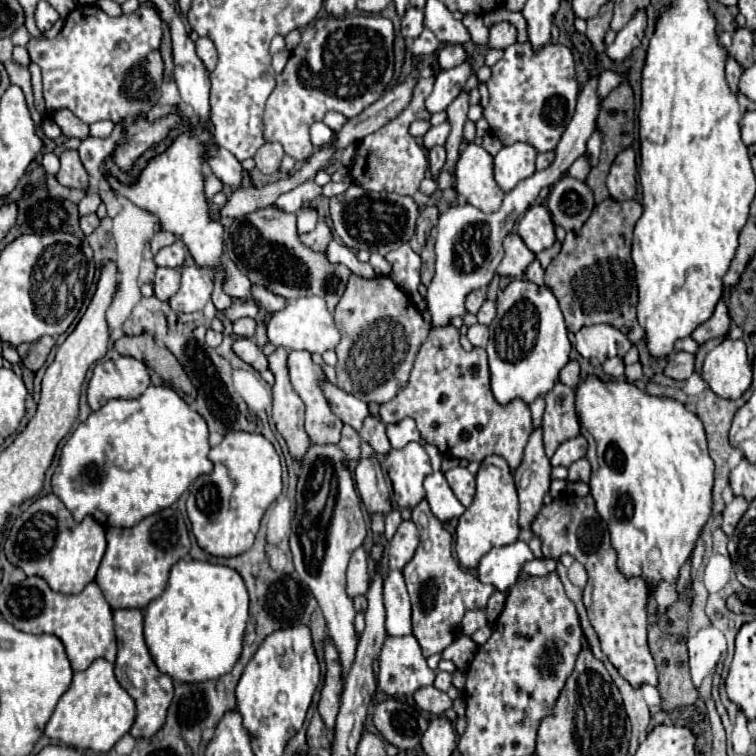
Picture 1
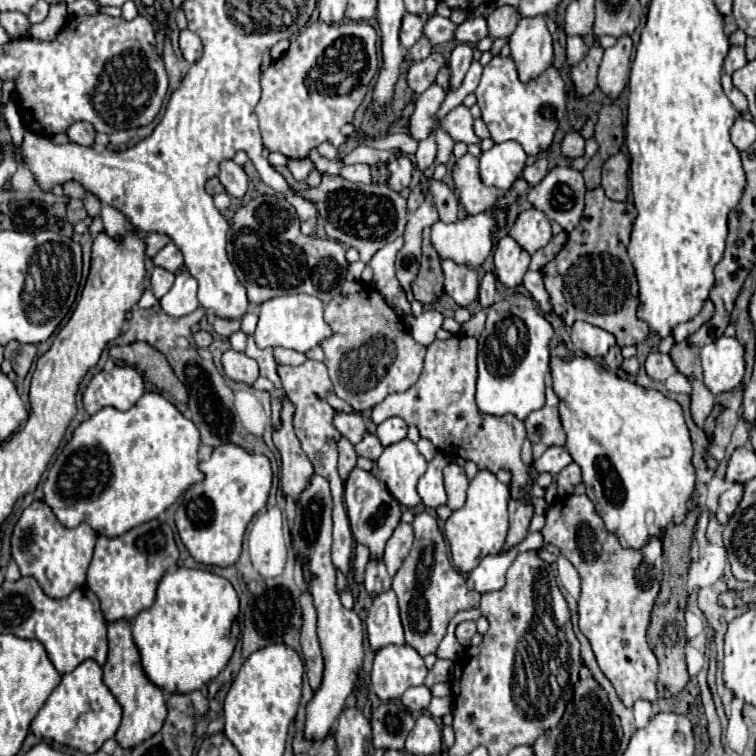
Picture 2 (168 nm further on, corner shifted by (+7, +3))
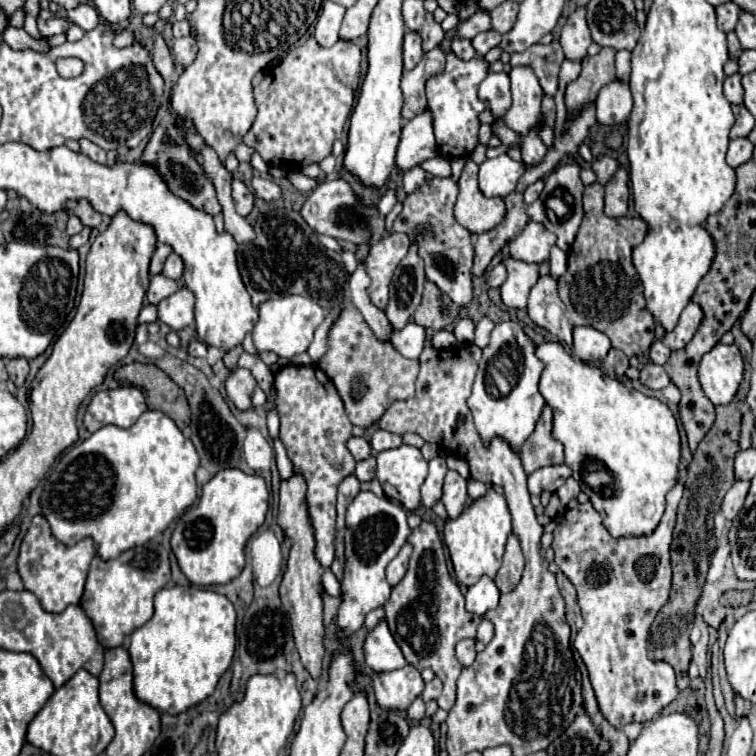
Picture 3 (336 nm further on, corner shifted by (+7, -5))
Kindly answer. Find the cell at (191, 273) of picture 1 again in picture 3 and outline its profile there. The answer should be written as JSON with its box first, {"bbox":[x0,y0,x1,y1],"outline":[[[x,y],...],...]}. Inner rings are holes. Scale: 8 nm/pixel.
{"bbox":[157,287,195,331],"outline":[[[181,287],[177,293],[163,299],[157,307],[159,307],[159,319],[175,331],[179,331],[195,321],[193,319],[195,295],[187,287]]]}

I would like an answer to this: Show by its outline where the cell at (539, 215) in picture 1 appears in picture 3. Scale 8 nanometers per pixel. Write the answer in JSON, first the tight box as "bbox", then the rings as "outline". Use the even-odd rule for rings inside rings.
{"bbox":[509,221,555,263],"outline":[[[529,221],[525,229],[509,243],[509,253],[525,263],[541,263],[549,259],[549,249],[555,245],[555,235],[541,223]]]}

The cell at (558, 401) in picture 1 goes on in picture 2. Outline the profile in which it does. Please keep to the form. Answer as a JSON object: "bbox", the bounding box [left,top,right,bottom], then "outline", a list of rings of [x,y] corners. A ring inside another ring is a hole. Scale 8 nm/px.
{"bbox":[525,381,565,459],"outline":[[[551,381],[547,383],[547,403],[543,409],[533,411],[525,419],[525,429],[527,429],[527,439],[533,445],[533,459],[539,459],[545,449],[553,445],[565,445],[565,433],[559,421],[559,399],[551,387]]]}

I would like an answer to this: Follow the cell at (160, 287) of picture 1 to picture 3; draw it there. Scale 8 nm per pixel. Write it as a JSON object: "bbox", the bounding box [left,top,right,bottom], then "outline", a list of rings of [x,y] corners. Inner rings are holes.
{"bbox":[147,275,179,305],"outline":[[[155,275],[155,277],[151,277],[151,285],[147,289],[147,301],[151,305],[157,305],[161,299],[169,297],[177,289],[179,289],[179,283],[177,281],[167,279],[165,275]]]}

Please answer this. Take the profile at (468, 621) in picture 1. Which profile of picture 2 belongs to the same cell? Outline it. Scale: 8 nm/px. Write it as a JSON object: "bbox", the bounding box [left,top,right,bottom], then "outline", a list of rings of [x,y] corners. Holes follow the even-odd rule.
{"bbox":[455,621,477,647],"outline":[[[463,621],[457,625],[455,629],[455,637],[457,641],[461,643],[461,647],[469,647],[471,645],[471,637],[477,633],[477,627],[475,627],[475,621]]]}

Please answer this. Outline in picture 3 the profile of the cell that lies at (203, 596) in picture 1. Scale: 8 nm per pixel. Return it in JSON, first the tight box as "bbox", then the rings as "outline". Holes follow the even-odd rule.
{"bbox":[131,585,235,715],"outline":[[[173,585],[155,595],[155,615],[131,633],[135,695],[147,705],[177,715],[209,697],[235,653],[235,607],[215,591],[197,585]]]}

